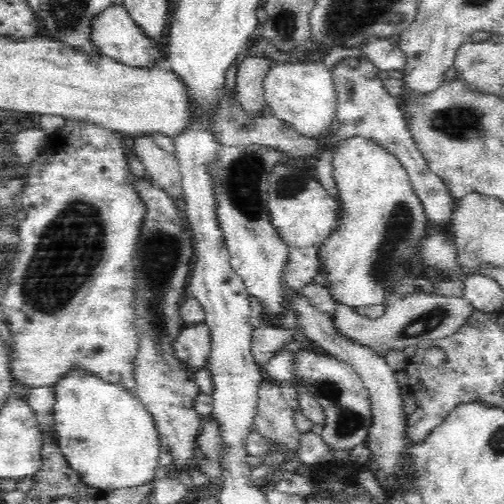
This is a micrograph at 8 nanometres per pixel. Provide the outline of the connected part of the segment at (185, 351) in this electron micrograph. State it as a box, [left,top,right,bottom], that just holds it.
[173,321,210,371]

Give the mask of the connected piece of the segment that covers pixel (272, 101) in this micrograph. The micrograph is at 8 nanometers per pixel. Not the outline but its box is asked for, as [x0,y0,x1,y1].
[263,60,338,137]

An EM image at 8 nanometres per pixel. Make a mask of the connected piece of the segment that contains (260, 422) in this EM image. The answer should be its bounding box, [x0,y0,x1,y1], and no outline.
[252,379,302,470]

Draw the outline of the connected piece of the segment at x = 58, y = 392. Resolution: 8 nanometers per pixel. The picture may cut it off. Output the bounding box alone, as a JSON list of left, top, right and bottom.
[53,367,160,491]

